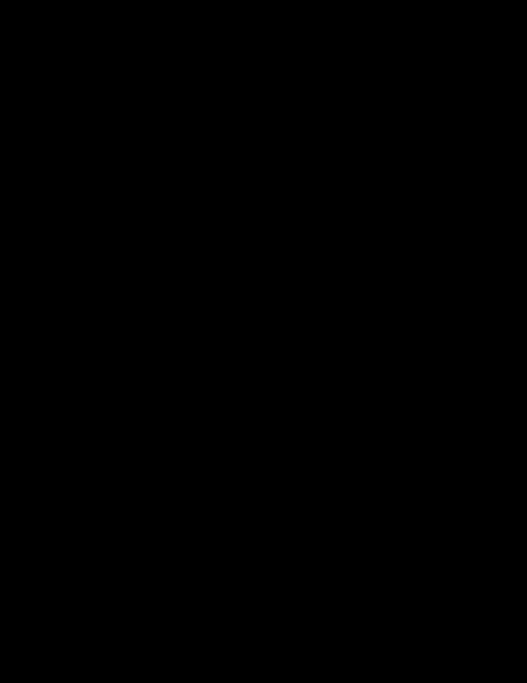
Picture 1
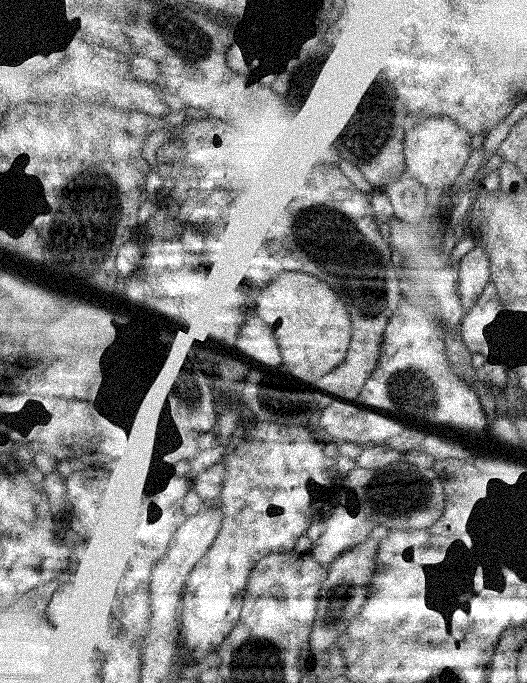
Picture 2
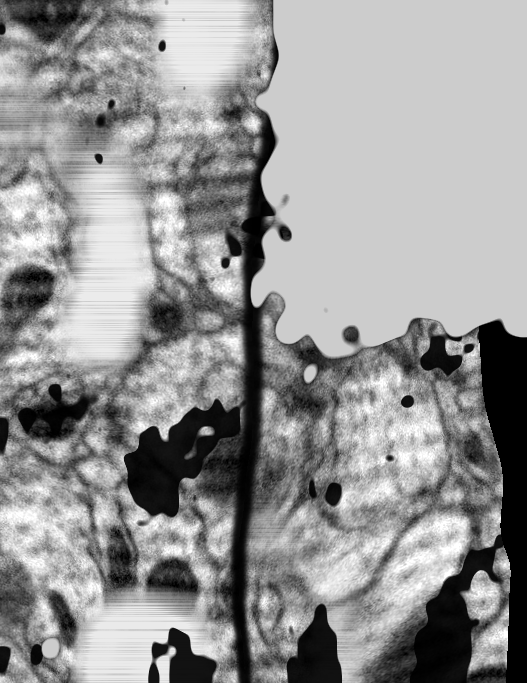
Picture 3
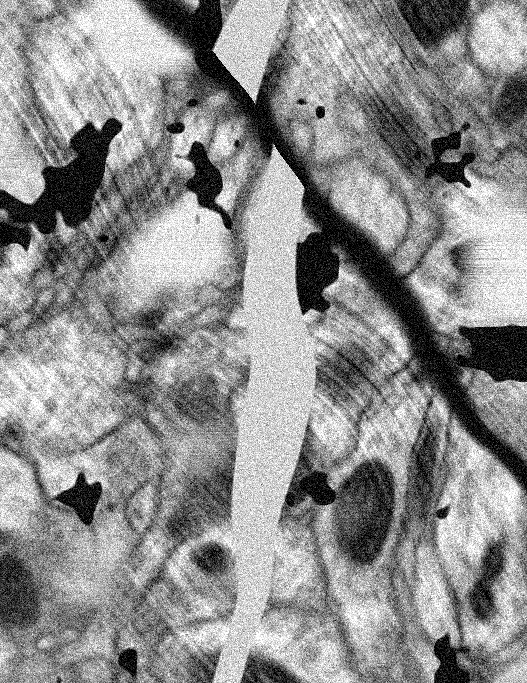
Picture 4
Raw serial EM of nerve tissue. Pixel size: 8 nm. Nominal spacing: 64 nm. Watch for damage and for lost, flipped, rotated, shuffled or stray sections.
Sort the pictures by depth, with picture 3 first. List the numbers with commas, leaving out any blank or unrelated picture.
3, 4, 2

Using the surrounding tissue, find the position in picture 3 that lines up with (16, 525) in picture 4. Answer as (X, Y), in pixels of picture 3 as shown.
(411, 596)

